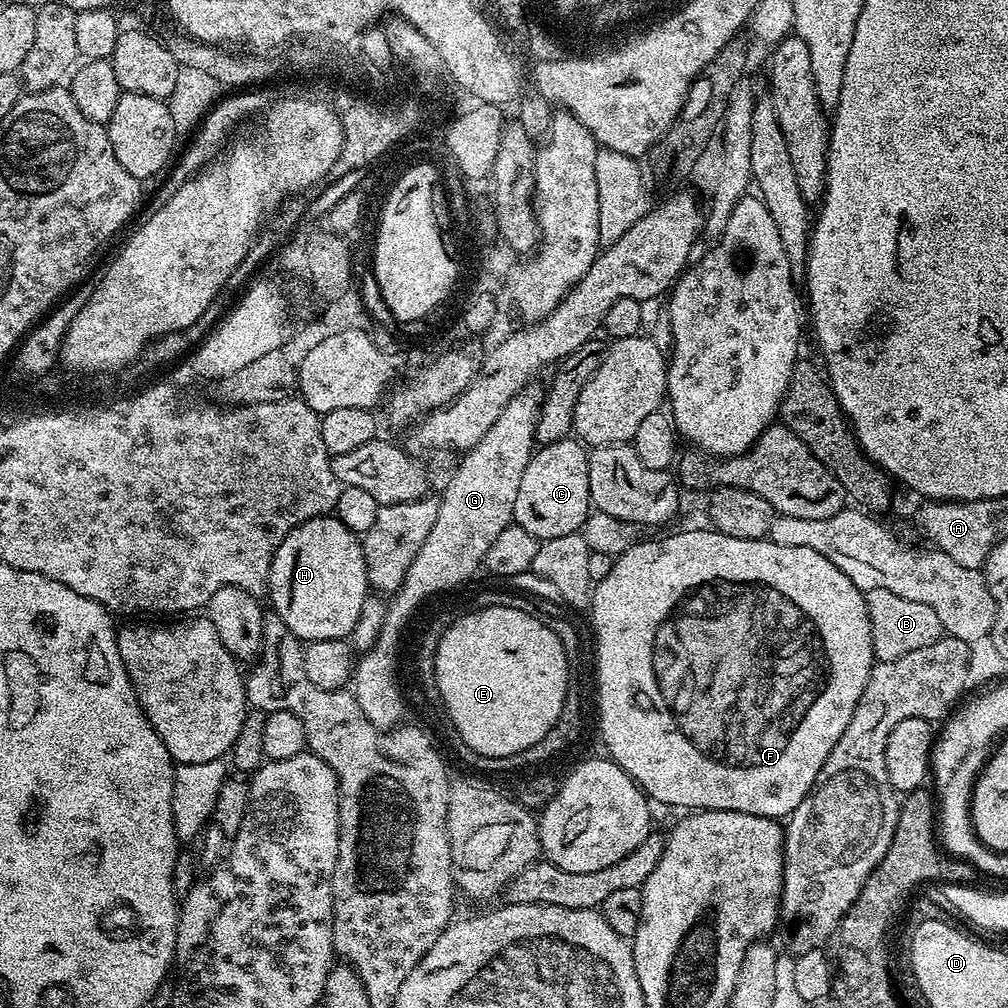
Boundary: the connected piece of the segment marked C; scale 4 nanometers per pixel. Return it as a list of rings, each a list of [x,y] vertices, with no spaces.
[[[576,438],[537,447],[526,466],[526,474],[522,474],[522,486],[518,486],[518,499],[514,501],[512,515],[515,527],[526,530],[540,542],[580,532],[593,507],[588,454],[589,449]]]

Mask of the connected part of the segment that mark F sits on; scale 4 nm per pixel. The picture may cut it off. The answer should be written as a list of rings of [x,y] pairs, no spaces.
[[[715,530],[707,531],[676,532],[673,536],[662,537],[661,540],[641,539],[634,546],[630,546],[630,550],[626,550],[622,555],[613,559],[612,569],[610,574],[606,574],[606,578],[595,581],[590,601],[590,613],[592,612],[592,628],[596,631],[596,704],[600,707],[600,734],[598,736],[608,747],[608,755],[616,761],[616,765],[627,772],[651,799],[668,804],[672,810],[684,808],[680,810],[745,812],[759,816],[787,818],[792,815],[792,811],[800,805],[802,798],[806,798],[806,794],[812,789],[812,784],[818,778],[830,750],[838,742],[838,738],[842,738],[842,730],[846,730],[854,714],[854,706],[858,706],[858,698],[862,698],[862,690],[866,690],[866,682],[870,678],[874,663],[868,601],[865,593],[861,592],[858,586],[854,586],[854,582],[850,582],[850,578],[842,570],[838,570],[838,566],[834,566],[830,558],[818,554],[818,550],[810,550],[806,546],[778,546],[767,538],[743,540]]]

